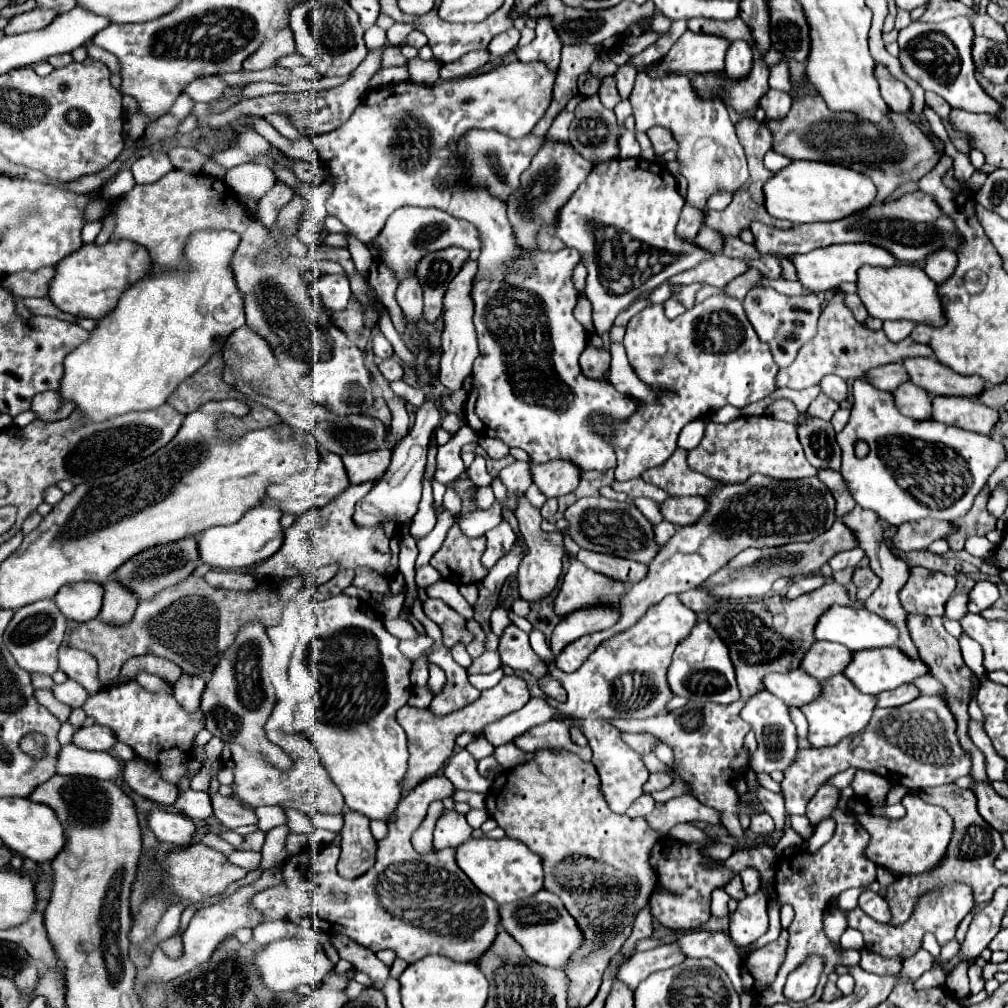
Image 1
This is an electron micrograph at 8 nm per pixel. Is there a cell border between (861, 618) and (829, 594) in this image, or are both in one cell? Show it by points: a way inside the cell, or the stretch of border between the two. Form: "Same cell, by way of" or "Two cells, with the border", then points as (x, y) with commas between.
Two cells, with the border (815, 640), (813, 630), (815, 629), (816, 621), (819, 621), (820, 615), (830, 605), (840, 604), (855, 607), (859, 605)

